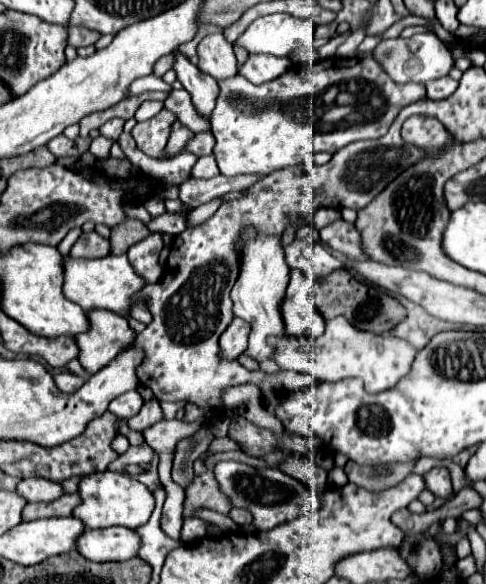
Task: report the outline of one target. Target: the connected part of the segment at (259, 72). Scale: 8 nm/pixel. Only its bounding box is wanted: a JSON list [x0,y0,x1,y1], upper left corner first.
[239,54,291,84]

